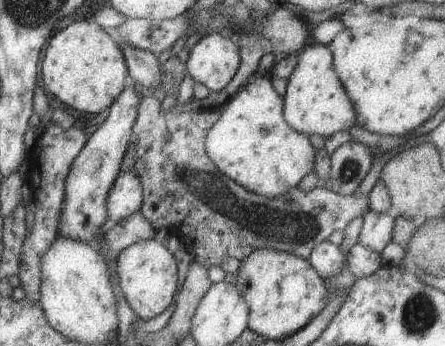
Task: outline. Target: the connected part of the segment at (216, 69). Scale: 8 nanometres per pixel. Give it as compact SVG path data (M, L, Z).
M207 34L190 48L185 62L187 74L209 91L219 91L238 70L238 46L227 34Z

